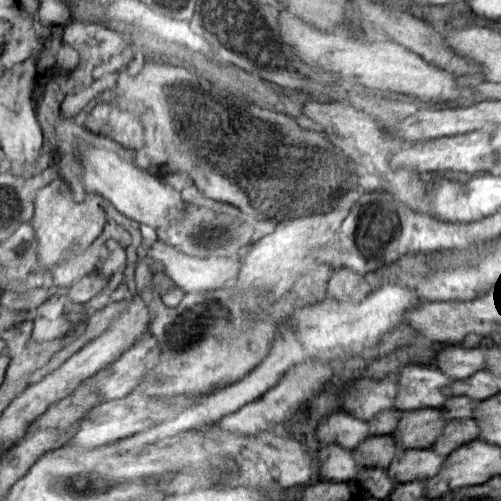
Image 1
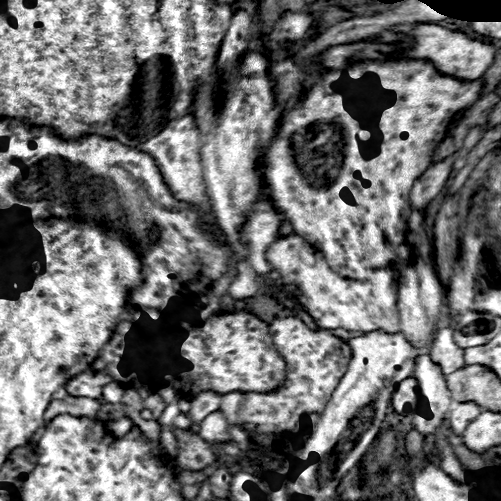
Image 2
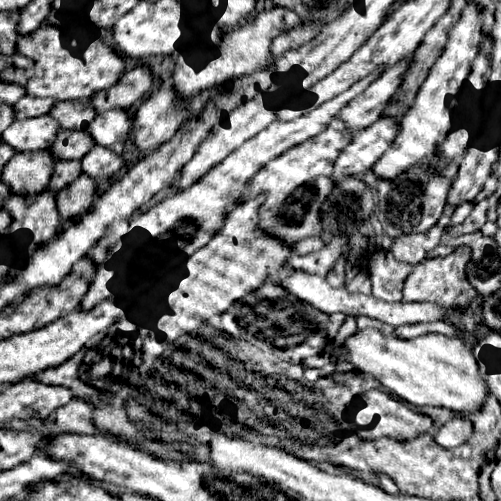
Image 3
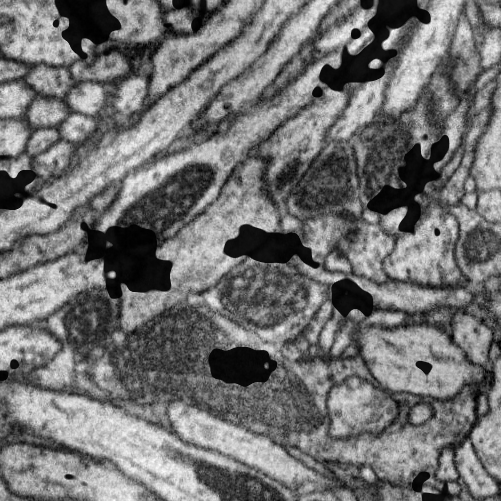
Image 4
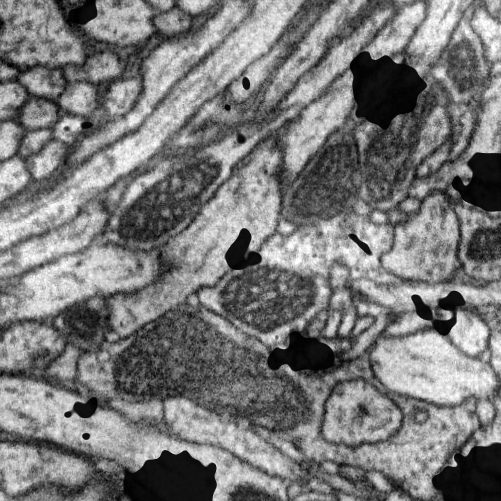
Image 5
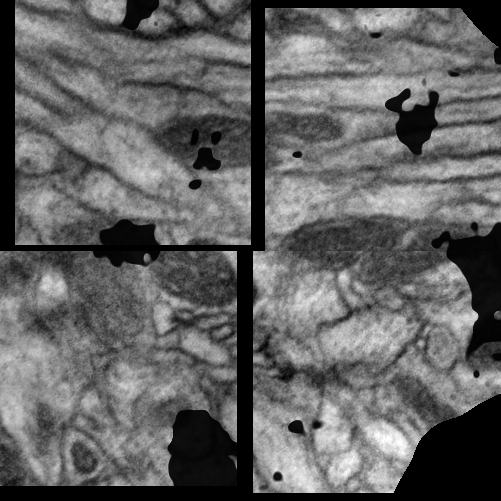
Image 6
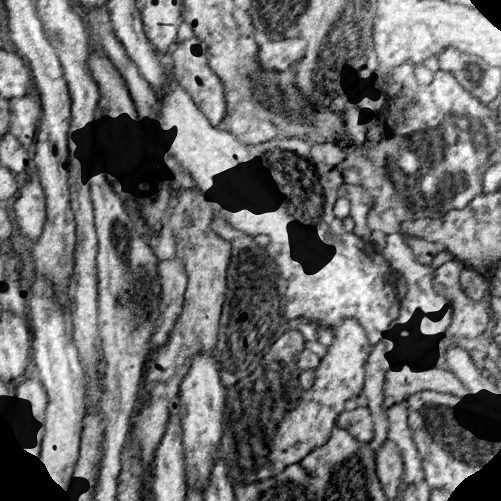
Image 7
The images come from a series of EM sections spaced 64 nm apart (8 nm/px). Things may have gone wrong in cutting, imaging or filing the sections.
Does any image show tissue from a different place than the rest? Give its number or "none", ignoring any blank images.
2

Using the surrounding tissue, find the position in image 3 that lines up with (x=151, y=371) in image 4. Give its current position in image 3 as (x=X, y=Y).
(x=177, y=402)

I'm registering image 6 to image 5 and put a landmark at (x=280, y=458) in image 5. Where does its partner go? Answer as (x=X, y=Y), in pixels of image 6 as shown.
(x=92, y=392)

